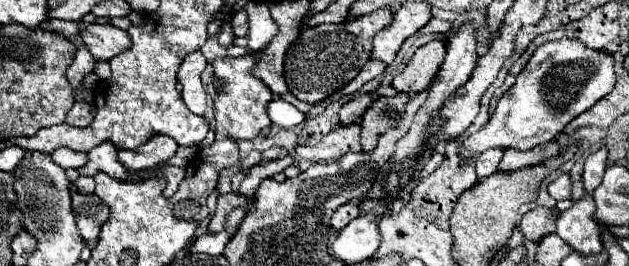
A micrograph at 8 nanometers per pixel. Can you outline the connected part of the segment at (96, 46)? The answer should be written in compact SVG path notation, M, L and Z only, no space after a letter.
M92 23L82 29L82 41L90 49L90 53L100 59L108 61L116 53L122 53L124 49L130 47L130 35L124 29L118 29L114 25L102 25L102 23Z

